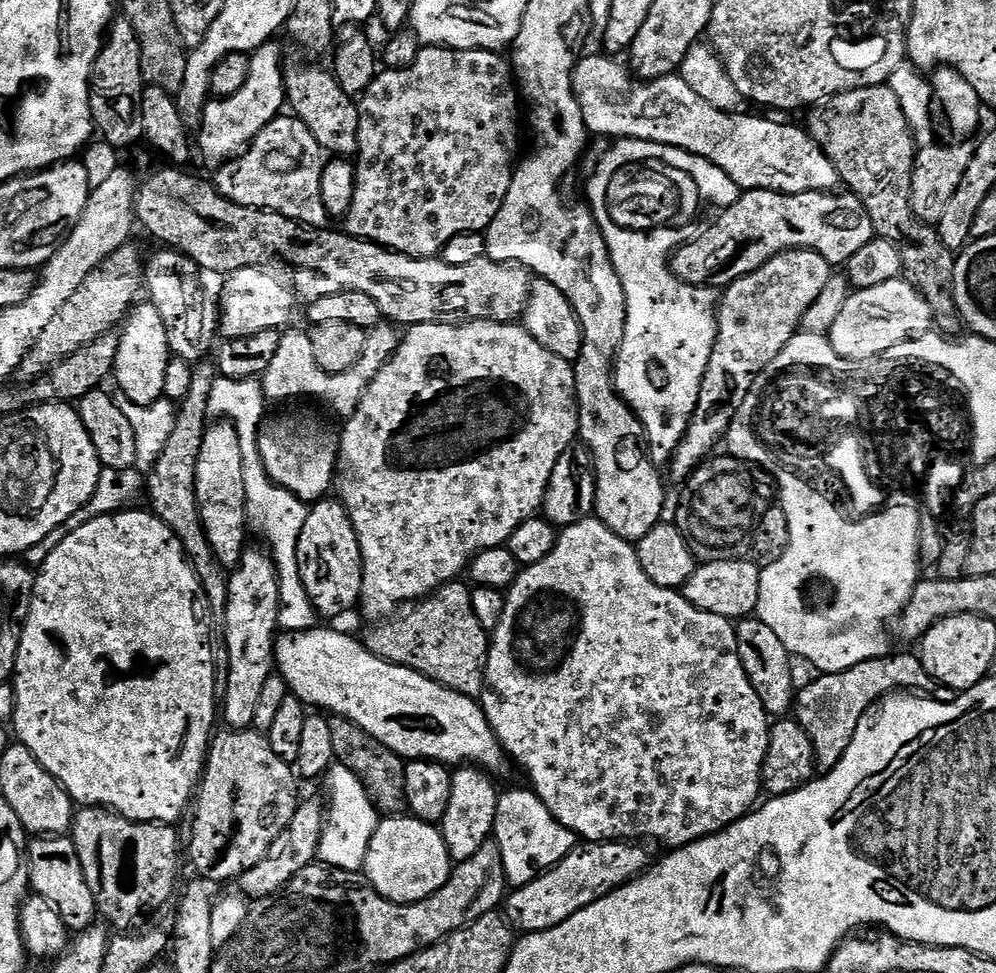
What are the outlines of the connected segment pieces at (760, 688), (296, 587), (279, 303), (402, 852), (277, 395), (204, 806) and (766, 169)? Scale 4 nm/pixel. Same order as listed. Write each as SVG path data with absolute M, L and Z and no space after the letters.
M741 619L735 625L735 630L738 658L742 662L742 670L746 678L750 678L750 686L754 686L769 717L787 717L793 711L794 701L798 695L798 684L792 681L793 657L789 655L786 646L782 644L777 634L774 634L774 631L760 619Z
M234 398L230 406L230 420L238 430L242 442L242 462L244 463L246 494L248 495L248 518L254 525L255 531L257 528L264 535L265 542L276 551L274 563L276 573L280 579L280 628L284 632L306 632L317 627L318 617L310 598L306 594L306 586L302 586L302 578L298 574L298 554L296 551L298 550L298 538L302 534L302 526L308 517L309 505L285 491L284 488L279 488L266 474L266 466L260 457L260 438L258 435L262 427L262 421L265 419L264 406L266 406L264 400L243 400L242 398Z
M243 268L241 272L235 273L228 284L228 289L224 292L224 297L218 303L218 332L225 341L241 340L250 338L254 334L263 332L275 332L284 330L292 323L292 300L294 301L294 292L287 283L284 284L276 276L271 276L271 271L258 268Z
M405 814L390 816L377 823L362 872L368 875L367 883L382 898L395 904L422 904L443 890L453 867L443 831L437 825Z
M390 324L376 325L368 332L366 350L362 352L362 358L357 364L342 375L331 376L317 364L311 335L293 330L285 331L281 335L278 353L261 377L265 399L270 402L294 402L304 398L316 398L328 404L342 418L349 418L356 412L369 383L391 361L398 347L398 340L394 338L395 327Z
M224 730L219 736L220 733L211 741L208 750L204 774L198 785L198 799L194 804L196 817L192 820L192 845L189 848L187 845L186 848L187 855L188 852L192 855L192 864L196 867L195 875L216 886L227 880L235 881L254 866L258 866L258 862L262 862L273 842L290 826L298 803L297 773L293 765L274 754L267 735L255 730Z
M601 54L602 56L588 56L579 61L576 65L576 71L572 73L572 85L576 91L576 100L580 103L580 109L582 110L582 118L586 122L589 133L593 137L596 136L612 136L611 138L619 138L622 140L648 140L651 144L664 144L668 148L681 148L683 152L689 152L694 154L701 161L706 161L711 167L719 169L728 180L731 181L737 189L740 190L759 190L762 192L782 192L786 195L800 195L803 192L823 192L831 193L836 187L835 184L841 183L840 175L836 172L836 167L830 162L830 158L826 153L820 149L820 147L812 141L811 136L803 127L795 128L790 122L780 123L778 121L772 121L764 116L744 116L745 114L733 114L731 112L722 112L710 106L708 102L703 101L702 98L698 98L698 94L694 94L694 90L690 90L690 86L686 86L684 77L679 74L673 74L670 76L664 76L658 80L660 88L655 88L657 85L652 82L637 82L635 84L632 81L634 79L633 73L628 73L622 65L619 64L619 59L613 58L608 54Z

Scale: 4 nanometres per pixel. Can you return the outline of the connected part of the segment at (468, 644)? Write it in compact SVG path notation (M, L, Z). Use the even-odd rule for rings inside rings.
M453 582L439 589L431 598L417 603L412 610L409 616L401 615L385 623L383 627L373 627L376 629L366 637L368 649L375 656L382 656L392 664L401 664L421 672L423 676L429 676L431 680L436 680L450 690L461 692L464 696L479 697L486 688L490 634L484 629L482 622L478 622L478 614L474 614L471 591L467 587L464 589L460 582Z

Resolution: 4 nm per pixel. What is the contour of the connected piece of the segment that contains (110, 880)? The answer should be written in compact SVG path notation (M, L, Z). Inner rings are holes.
M84 806L75 813L70 829L70 838L78 850L78 862L82 862L82 874L86 874L86 882L90 886L90 894L94 894L97 913L99 913L103 919L105 916L105 918L116 927L115 931L117 933L128 934L133 930L139 929L141 927L139 924L142 923L155 908L162 907L163 904L171 898L172 891L176 888L176 875L180 872L180 852L182 856L182 844L180 848L180 840L176 837L176 830L175 827L166 824L138 824L135 820L127 820L124 816L107 808L89 808Z

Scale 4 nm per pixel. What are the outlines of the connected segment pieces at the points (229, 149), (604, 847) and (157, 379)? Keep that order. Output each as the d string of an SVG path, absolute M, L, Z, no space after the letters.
M276 42L266 43L251 53L248 78L239 91L225 99L218 98L207 103L196 132L196 152L206 167L218 170L229 161L239 159L252 144L253 138L281 115L280 110L286 104L285 75L279 46Z
M592 842L577 847L561 864L531 880L525 888L517 888L511 893L513 896L508 900L506 911L508 923L521 933L531 934L566 922L586 906L649 871L648 856L640 848L643 847L632 842Z
M140 302L126 317L120 332L120 345L116 355L116 371L119 391L124 392L132 403L150 405L164 396L166 372L170 361L170 349L162 314L150 302Z

